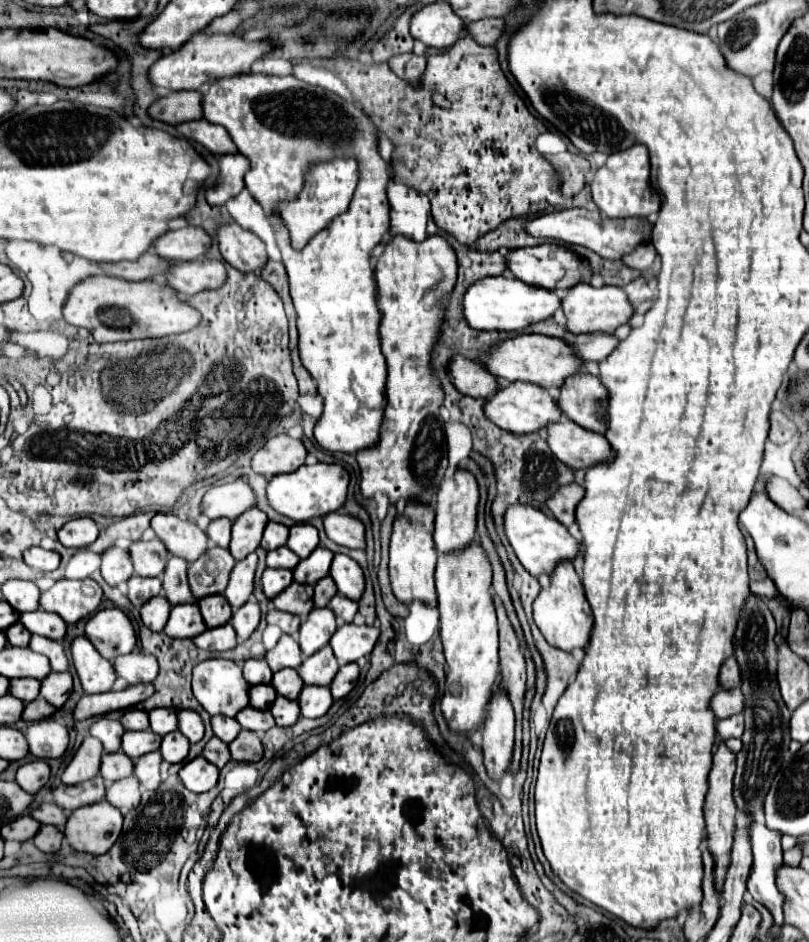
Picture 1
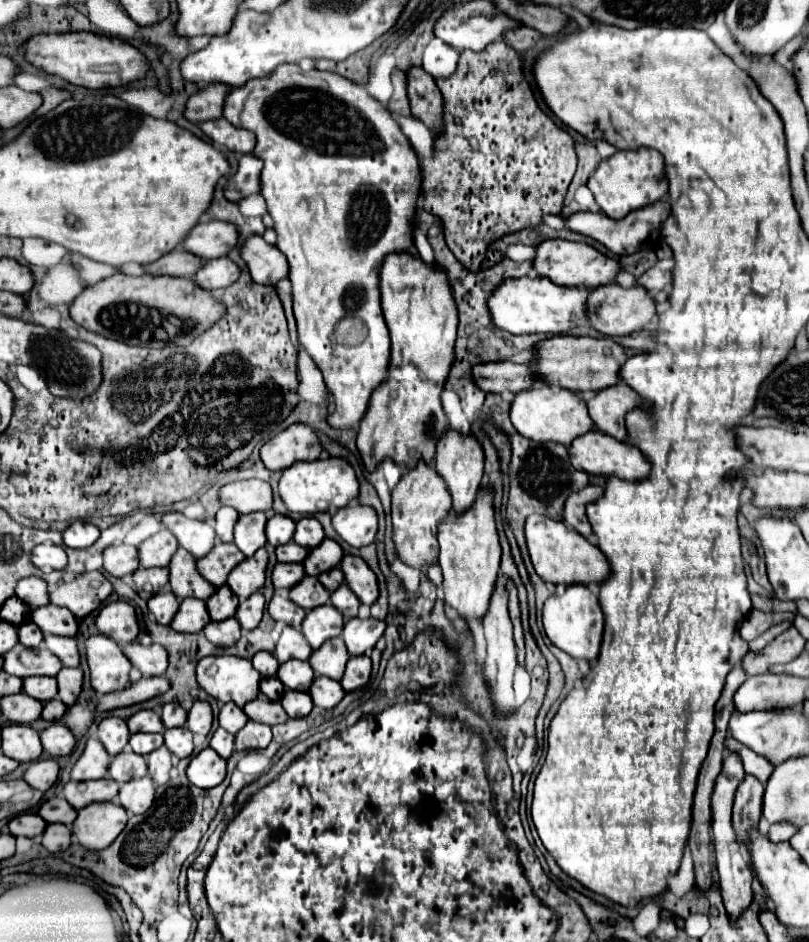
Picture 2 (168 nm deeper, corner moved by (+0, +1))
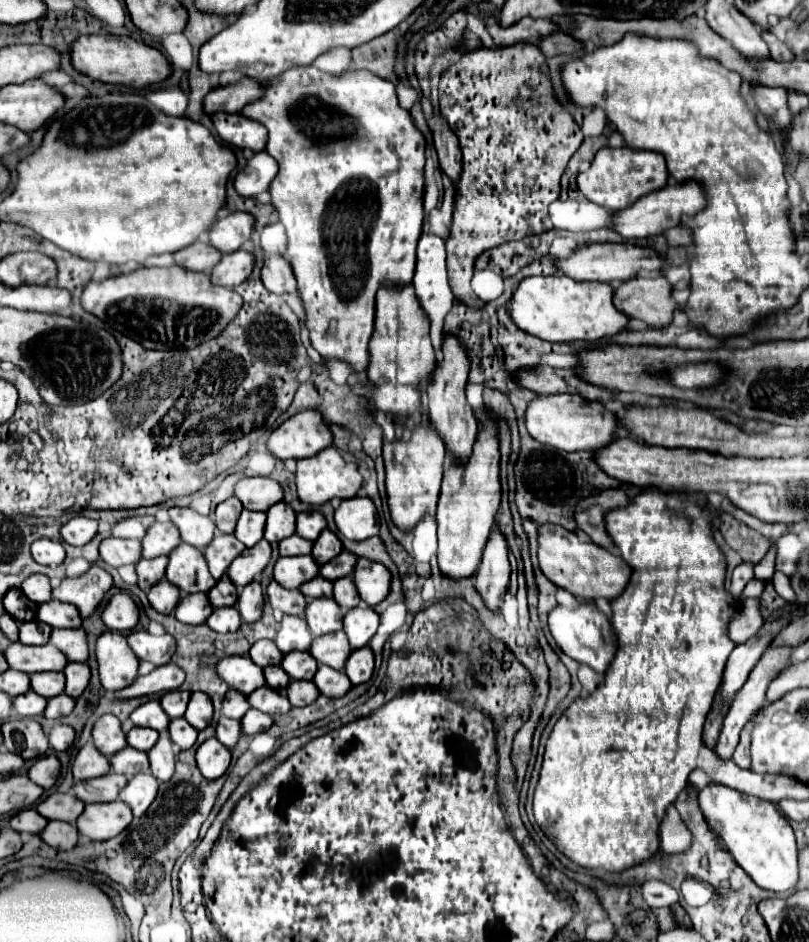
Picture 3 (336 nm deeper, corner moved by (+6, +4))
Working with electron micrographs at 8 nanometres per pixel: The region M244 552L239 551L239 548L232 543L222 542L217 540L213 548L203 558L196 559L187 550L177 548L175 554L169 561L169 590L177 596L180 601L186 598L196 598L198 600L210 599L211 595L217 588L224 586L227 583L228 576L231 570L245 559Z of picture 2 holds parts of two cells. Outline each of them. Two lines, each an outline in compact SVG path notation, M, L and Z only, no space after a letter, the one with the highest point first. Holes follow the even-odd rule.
M217 540L206 556L196 559L196 567L202 578L217 589L227 583L231 570L245 557L235 544Z
M177 548L168 564L169 590L177 596L180 601L186 598L198 600L210 599L214 595L215 586L212 586L197 571L196 558L187 550Z

